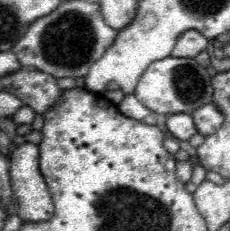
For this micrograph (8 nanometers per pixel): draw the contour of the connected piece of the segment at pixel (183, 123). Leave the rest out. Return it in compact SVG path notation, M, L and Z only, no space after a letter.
M174 113L174 115L168 115L168 121L166 121L166 129L180 141L188 141L194 133L196 133L196 125L192 121L192 115L188 113Z

